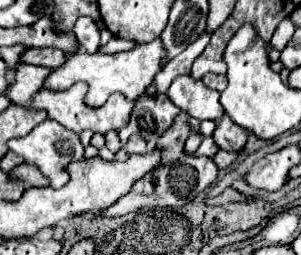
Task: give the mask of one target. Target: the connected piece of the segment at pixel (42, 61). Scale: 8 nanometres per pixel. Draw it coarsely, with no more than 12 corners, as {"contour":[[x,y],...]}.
{"contour":[[29,48],[23,62],[53,70],[65,62],[57,48]]}

